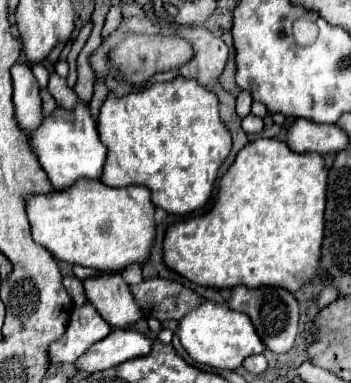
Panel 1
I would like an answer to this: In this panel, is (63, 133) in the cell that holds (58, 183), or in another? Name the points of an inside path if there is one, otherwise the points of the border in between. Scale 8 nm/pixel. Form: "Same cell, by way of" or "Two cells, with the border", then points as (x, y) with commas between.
Same cell, by way of (54, 167), (63, 159)

